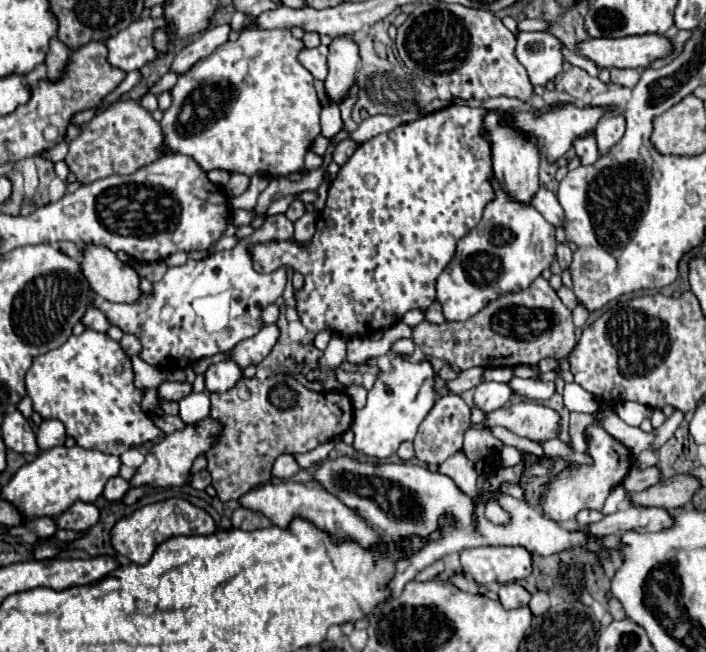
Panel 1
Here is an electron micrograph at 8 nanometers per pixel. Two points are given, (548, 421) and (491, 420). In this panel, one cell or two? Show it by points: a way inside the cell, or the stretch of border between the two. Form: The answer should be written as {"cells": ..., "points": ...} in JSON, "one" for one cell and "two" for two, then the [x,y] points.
{"cells":"one","points":[[524,411],[506,419]]}

